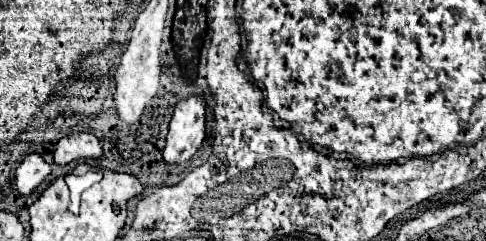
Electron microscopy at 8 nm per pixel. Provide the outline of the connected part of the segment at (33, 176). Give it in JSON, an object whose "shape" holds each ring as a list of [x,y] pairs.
{"shape":[[[38,153],[26,155],[26,159],[16,169],[18,193],[26,197],[32,191],[36,191],[42,185],[42,181],[50,175],[50,171],[52,171],[52,167],[42,159],[42,155],[38,155]]]}

